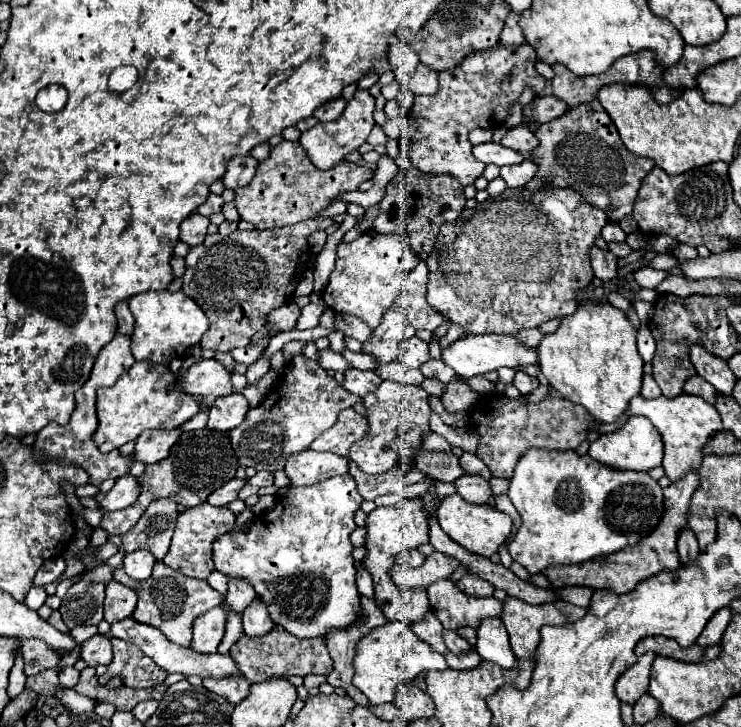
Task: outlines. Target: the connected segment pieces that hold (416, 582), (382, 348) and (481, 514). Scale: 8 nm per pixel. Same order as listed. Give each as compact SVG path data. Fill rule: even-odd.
M432 552L420 568L403 570L400 566L395 565L390 570L390 576L399 589L418 588L418 586L428 588L432 582L436 582L440 578L448 578L458 566L460 566L460 562L456 558L450 558L440 552Z
M392 306L378 328L372 330L372 338L362 344L362 352L374 356L376 366L388 364L396 360L398 344L410 336L414 336L412 324L408 324L404 312L396 312L396 306Z
M452 494L446 496L438 510L436 510L436 518L442 526L442 530L460 546L464 546L468 552L472 554L480 554L490 558L498 546L502 542L506 542L506 538L512 532L512 518L504 512L500 512L498 508L490 506L490 504L468 504L464 498L460 498L460 494Z

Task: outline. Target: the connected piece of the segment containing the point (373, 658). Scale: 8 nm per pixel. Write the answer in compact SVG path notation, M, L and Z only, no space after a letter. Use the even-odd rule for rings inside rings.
M388 622L380 628L372 630L372 634L364 636L356 644L356 658L354 658L352 666L354 666L352 684L362 694L366 694L370 704L394 702L396 686L414 680L420 672L448 668L442 654L438 654L428 644L424 644L416 638L416 634L410 630L410 622Z

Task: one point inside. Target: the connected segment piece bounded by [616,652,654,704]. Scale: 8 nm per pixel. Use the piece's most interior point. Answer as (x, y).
(633, 683)

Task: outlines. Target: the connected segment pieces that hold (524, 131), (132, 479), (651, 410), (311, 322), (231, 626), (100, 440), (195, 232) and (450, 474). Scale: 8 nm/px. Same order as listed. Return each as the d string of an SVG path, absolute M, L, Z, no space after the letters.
M514 126L506 132L506 136L500 142L506 148L512 148L516 152L532 152L538 146L536 136L530 132L528 126Z
M122 476L116 480L116 484L112 486L110 492L98 492L94 496L94 500L100 504L102 512L110 512L110 510L122 510L124 506L130 506L132 502L136 502L136 496L140 492L140 484L136 480L136 476Z
M680 394L676 398L660 396L654 400L644 400L642 396L636 396L636 398L632 398L632 402L628 406L628 414L646 416L660 432L660 436L664 440L662 468L666 470L666 476L670 482L678 482L688 472L698 470L702 466L704 448L706 448L708 440L712 436L716 436L718 432L724 432L718 410L712 404L708 404L706 400L702 400L700 396L690 396L690 394Z
M314 292L314 298L310 298L310 304L302 308L302 316L300 316L300 322L298 322L298 330L306 330L306 328L318 326L318 318L320 318L320 314L324 310L326 310L326 306L324 306L322 296Z
M222 604L222 608L228 612L228 624L226 624L226 634L224 634L224 640L220 642L218 646L218 652L220 654L228 654L230 646L242 636L242 626L240 626L240 614L234 614L226 604Z
M136 362L128 372L124 372L114 386L100 388L96 392L96 416L98 428L94 434L94 442L102 454L120 448L126 442L138 438L142 430L156 430L156 428L178 428L186 420L198 414L198 402L174 390L176 376L170 372L168 366L152 364L152 362Z
M192 214L190 218L186 218L182 224L180 224L180 240L186 242L188 246L198 246L204 242L206 238L206 228L208 228L210 220L200 216L200 214Z
M420 452L414 460L416 468L424 472L430 478L436 478L440 482L454 482L464 474L464 470L458 464L458 458L452 452Z

